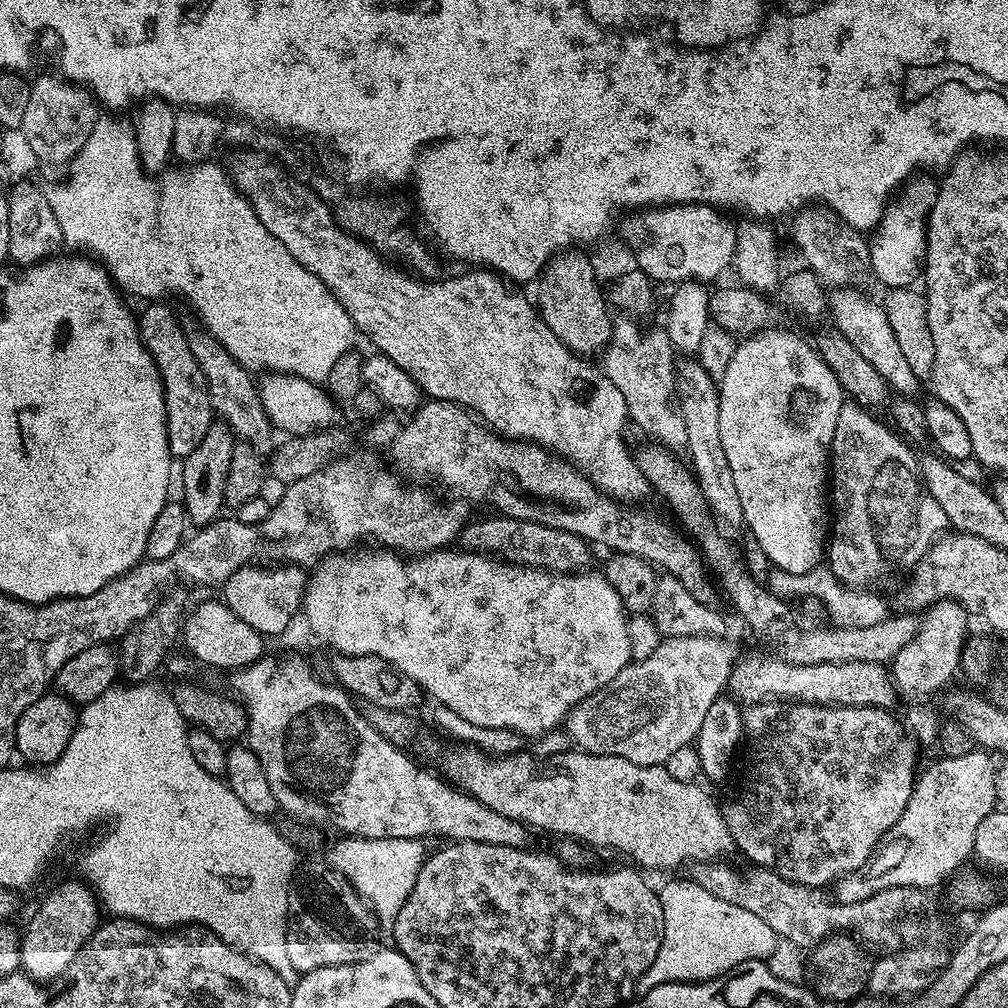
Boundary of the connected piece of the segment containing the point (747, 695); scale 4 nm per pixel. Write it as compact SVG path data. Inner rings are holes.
M744 656L737 659L728 678L727 691L745 705L765 700L801 704L834 704L837 708L887 708L898 700L889 669L874 662L822 662L792 664L786 658Z

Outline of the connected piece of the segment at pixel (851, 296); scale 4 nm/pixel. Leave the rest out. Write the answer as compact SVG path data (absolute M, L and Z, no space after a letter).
M861 291L836 292L830 298L830 316L834 318L833 327L843 334L847 341L858 350L858 354L874 366L887 382L889 389L897 395L914 398L918 396L922 380L916 377L899 347L888 317L883 307L864 296Z

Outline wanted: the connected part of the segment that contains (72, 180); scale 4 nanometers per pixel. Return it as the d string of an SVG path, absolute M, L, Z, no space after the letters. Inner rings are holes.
M100 118L92 125L92 133L90 138L86 138L82 150L72 159L72 163L67 165L68 180L47 189L50 210L54 210L54 218L58 218L58 226L62 226L62 238L65 245L72 250L83 250L89 257L95 258L103 264L108 275L112 277L112 283L121 293L127 294L129 297L131 297L130 295L152 296L148 298L181 296L182 299L188 300L193 314L200 319L199 327L220 342L242 367L249 370L264 368L260 370L285 372L288 376L297 376L303 380L324 382L330 374L330 370L334 370L334 362L338 362L338 358L353 347L357 330L352 325L351 318L346 314L346 310L342 310L342 306L336 301L334 294L330 294L330 290L320 279L314 274L310 274L310 270L306 270L306 266L298 263L294 254L290 254L290 250L286 250L286 246L282 246L282 242L278 242L278 238L274 238L274 234L270 234L270 230L266 230L266 226L262 226L258 214L252 208L252 203L240 194L240 189L236 187L233 177L229 173L227 176L218 165L212 163L199 163L184 170L188 172L165 170L156 175L146 174L140 167L140 155L136 149L133 129L129 125L127 128L126 125L119 124L116 120Z

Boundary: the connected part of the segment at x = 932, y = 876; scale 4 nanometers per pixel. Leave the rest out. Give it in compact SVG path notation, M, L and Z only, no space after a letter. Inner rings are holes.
M973 750L962 758L940 756L925 772L921 771L902 818L886 830L870 858L866 858L858 870L835 881L835 899L841 904L853 904L878 894L878 890L929 890L935 884L943 885L949 877L961 871L965 867L964 859L973 855L974 834L978 834L982 818L997 807L997 765L992 764L992 760L989 753Z

